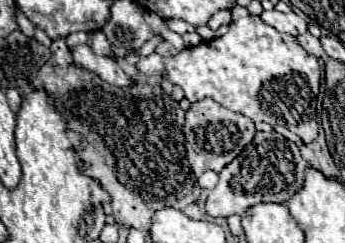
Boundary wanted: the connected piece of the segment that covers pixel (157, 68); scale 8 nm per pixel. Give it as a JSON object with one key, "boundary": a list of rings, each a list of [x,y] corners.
{"boundary":[[[246,16],[230,22],[230,30],[176,56],[140,56],[136,68],[146,76],[166,76],[184,90],[190,102],[212,98],[218,104],[248,116],[254,122],[282,124],[298,134],[304,144],[318,136],[316,96],[320,88],[320,64],[294,36],[268,26],[260,16]]]}

